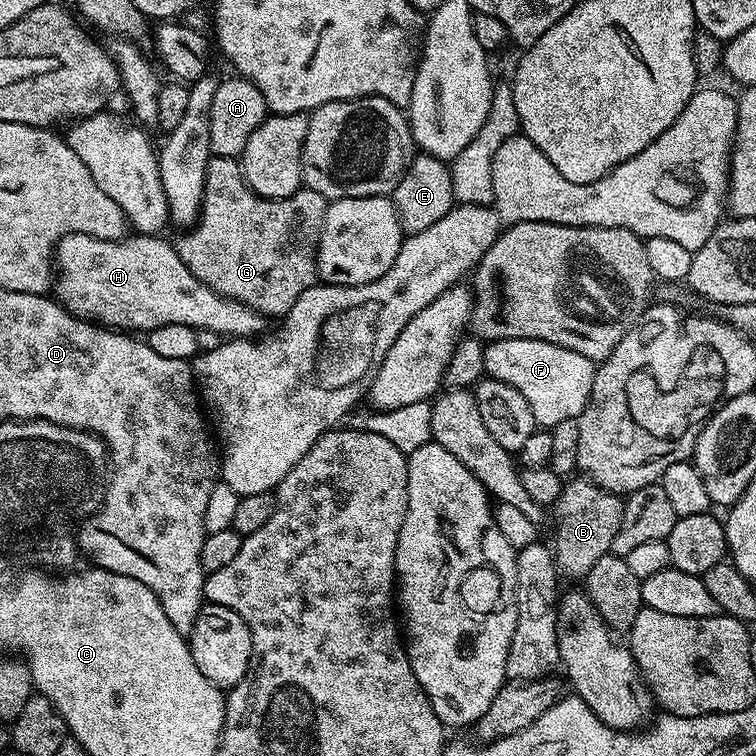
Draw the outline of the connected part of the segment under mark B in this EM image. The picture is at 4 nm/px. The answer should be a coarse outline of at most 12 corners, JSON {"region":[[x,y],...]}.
{"region":[[569,479],[556,511],[561,577],[583,581],[611,553],[624,500]]}

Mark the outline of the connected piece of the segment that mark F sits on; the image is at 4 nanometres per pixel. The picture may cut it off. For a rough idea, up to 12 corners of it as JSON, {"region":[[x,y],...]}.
{"region":[[530,338],[493,340],[491,379],[514,386],[541,429],[575,420],[597,365]]}

